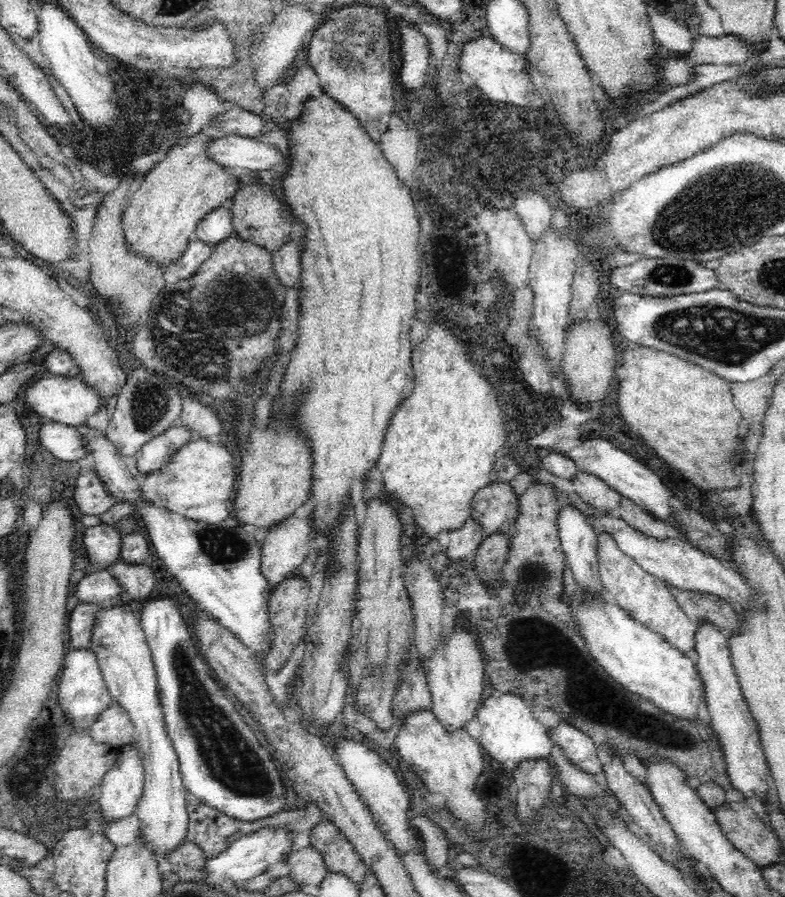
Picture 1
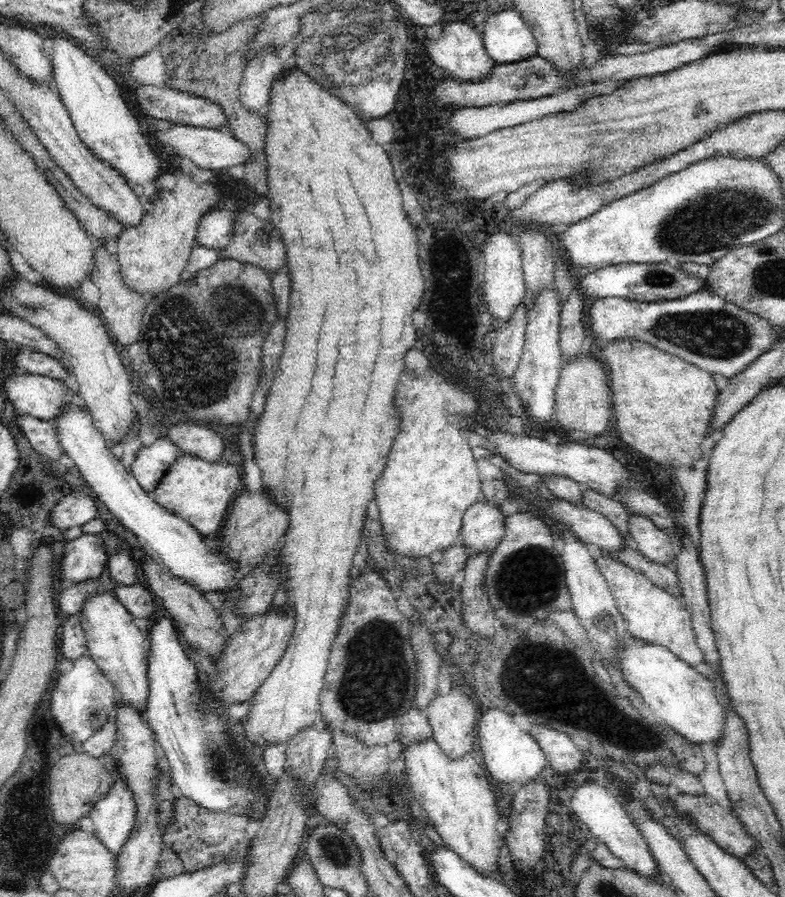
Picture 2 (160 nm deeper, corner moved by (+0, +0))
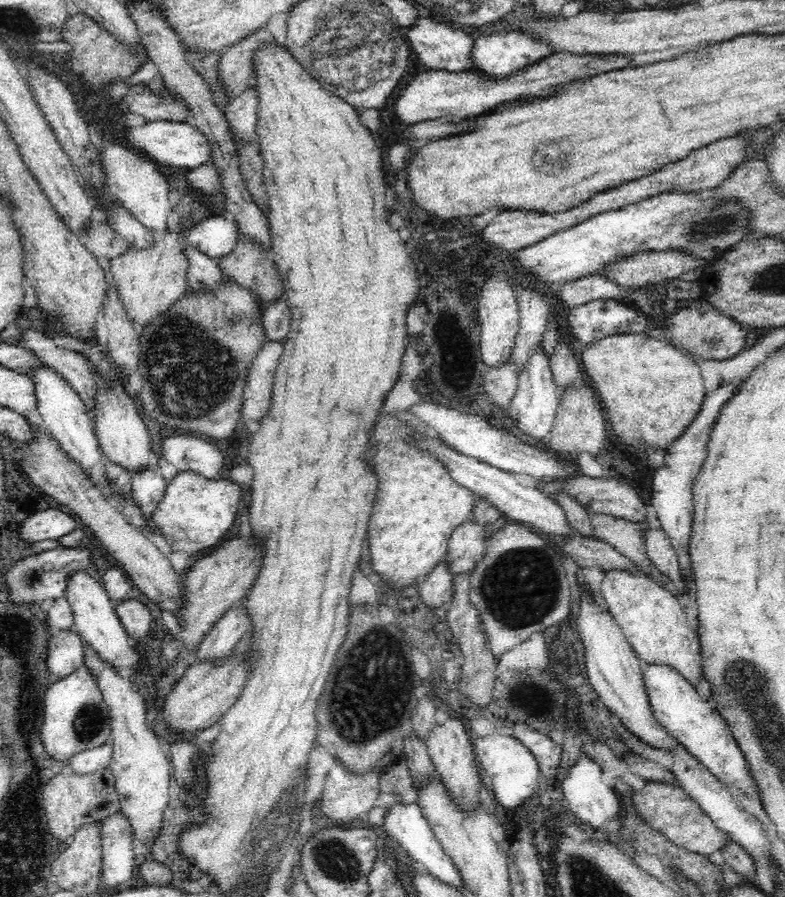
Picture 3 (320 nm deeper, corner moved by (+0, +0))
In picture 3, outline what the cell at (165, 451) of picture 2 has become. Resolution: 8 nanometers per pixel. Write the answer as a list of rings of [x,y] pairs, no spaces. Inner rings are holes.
[[[147,469],[132,475],[131,484],[130,495],[133,500],[140,505],[143,516],[151,517],[159,501],[162,500],[167,482],[159,471]]]

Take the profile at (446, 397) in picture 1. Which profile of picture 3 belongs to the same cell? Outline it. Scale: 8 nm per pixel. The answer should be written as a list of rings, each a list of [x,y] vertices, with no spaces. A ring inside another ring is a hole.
[[[396,416],[378,418],[377,424],[372,428],[373,448],[368,452],[369,464],[373,465],[374,473],[378,474],[377,493],[367,530],[371,567],[395,590],[408,586],[414,580],[423,579],[438,563],[444,561],[450,535],[462,522],[473,520],[474,503],[477,499],[470,489],[454,483],[450,470],[437,460],[433,452],[417,446],[412,448],[404,442],[412,430],[412,426],[404,424]]]

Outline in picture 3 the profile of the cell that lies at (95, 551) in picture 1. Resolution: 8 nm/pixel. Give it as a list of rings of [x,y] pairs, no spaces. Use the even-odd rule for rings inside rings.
[[[76,546],[76,548],[56,547],[34,556],[28,556],[28,558],[22,558],[22,560],[19,559],[4,575],[4,590],[7,591],[10,604],[18,606],[22,602],[32,604],[32,602],[41,603],[48,598],[50,600],[60,598],[68,588],[69,576],[76,571],[87,571],[90,566],[89,558],[88,548]]]

